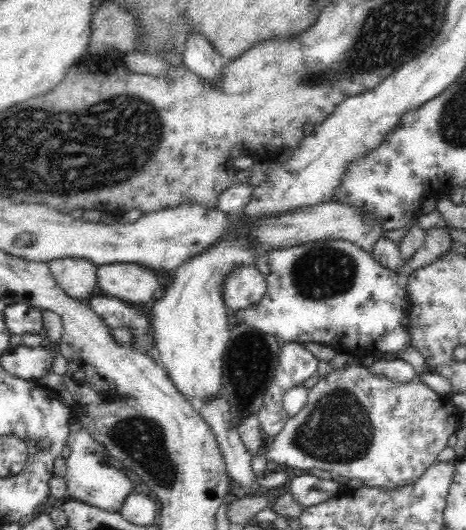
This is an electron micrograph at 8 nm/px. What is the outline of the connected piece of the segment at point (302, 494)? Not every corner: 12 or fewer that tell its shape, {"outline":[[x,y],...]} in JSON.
{"outline":[[307,473],[287,490],[306,509],[333,498],[338,485]]}

